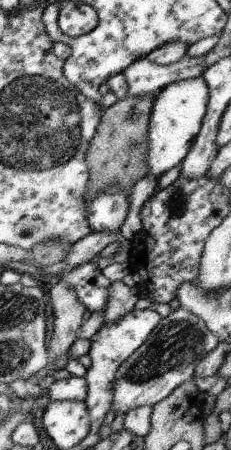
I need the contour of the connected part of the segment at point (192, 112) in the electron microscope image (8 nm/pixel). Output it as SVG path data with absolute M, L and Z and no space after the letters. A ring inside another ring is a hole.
M201 76L168 83L154 94L148 119L148 171L145 176L155 176L158 179L162 173L185 157L199 133L207 100L208 87Z

